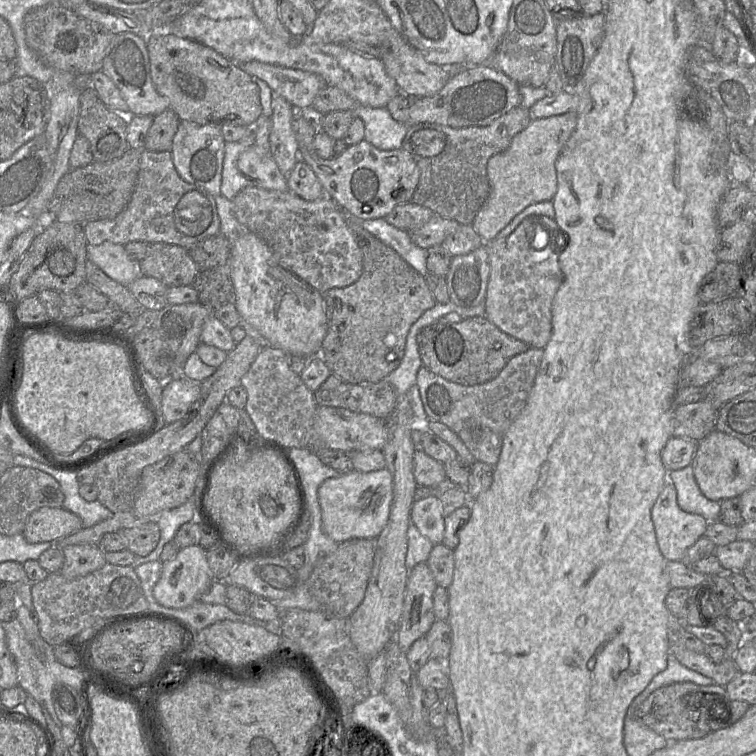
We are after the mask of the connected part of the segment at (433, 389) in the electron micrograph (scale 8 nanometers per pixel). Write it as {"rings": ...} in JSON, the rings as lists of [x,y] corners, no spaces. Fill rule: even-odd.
{"rings":[[[530,347],[511,358],[493,380],[471,386],[449,381],[423,365],[416,380],[429,420],[445,424],[456,434],[465,427],[479,425],[504,434],[526,406],[543,355],[544,349]]]}

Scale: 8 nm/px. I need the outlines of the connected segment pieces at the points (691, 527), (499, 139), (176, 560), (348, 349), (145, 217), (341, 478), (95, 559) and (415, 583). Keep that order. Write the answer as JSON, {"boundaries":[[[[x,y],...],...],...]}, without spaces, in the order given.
{"boundaries":[[[[668,476],[663,490],[652,507],[651,518],[660,552],[667,561],[684,562],[687,550],[704,535],[709,524],[703,516],[687,513],[679,507],[676,488],[672,481],[668,480]]],[[[518,106],[487,126],[454,128],[435,123],[408,126],[402,148],[410,153],[420,170],[419,183],[411,201],[430,208],[441,217],[472,224],[489,194],[489,159],[505,151],[512,138],[531,121],[529,109]]],[[[198,544],[187,546],[170,560],[163,562],[160,579],[153,589],[157,602],[169,608],[185,608],[199,600],[213,584],[213,574],[208,565],[206,550]]],[[[348,215],[348,226],[362,251],[362,274],[349,286],[332,288],[322,293],[327,332],[320,348],[320,356],[331,374],[351,384],[375,383],[395,370],[404,357],[409,329],[426,310],[437,303],[425,276],[416,271],[393,248],[365,230],[361,225],[362,221]]],[[[143,149],[136,184],[125,209],[113,219],[83,225],[88,245],[112,242],[125,245],[134,241],[167,243],[186,249],[220,233],[214,197],[205,189],[184,181],[177,173],[170,151]]],[[[385,467],[377,471],[350,470],[326,479],[318,489],[322,530],[336,543],[376,539],[385,528],[393,500],[393,477]]],[[[99,544],[69,545],[63,553],[64,564],[59,572],[67,579],[85,576],[107,563]]],[[[427,562],[419,563],[409,571],[402,617],[393,640],[402,652],[407,653],[411,645],[425,636],[436,621],[433,596],[437,586]]]]}

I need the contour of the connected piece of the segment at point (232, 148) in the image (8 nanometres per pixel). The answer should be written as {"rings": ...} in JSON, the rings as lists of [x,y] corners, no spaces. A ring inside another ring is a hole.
{"rings":[[[253,129],[241,140],[226,142],[222,167],[221,194],[232,201],[236,194],[250,183],[237,166],[240,154],[254,146]]]}

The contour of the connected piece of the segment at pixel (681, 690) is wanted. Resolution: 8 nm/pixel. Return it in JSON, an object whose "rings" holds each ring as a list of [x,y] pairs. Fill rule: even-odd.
{"rings":[[[692,682],[673,683],[652,692],[637,711],[637,721],[663,736],[669,742],[703,738],[712,730],[708,724],[710,710],[726,701],[725,687],[698,685]]]}

